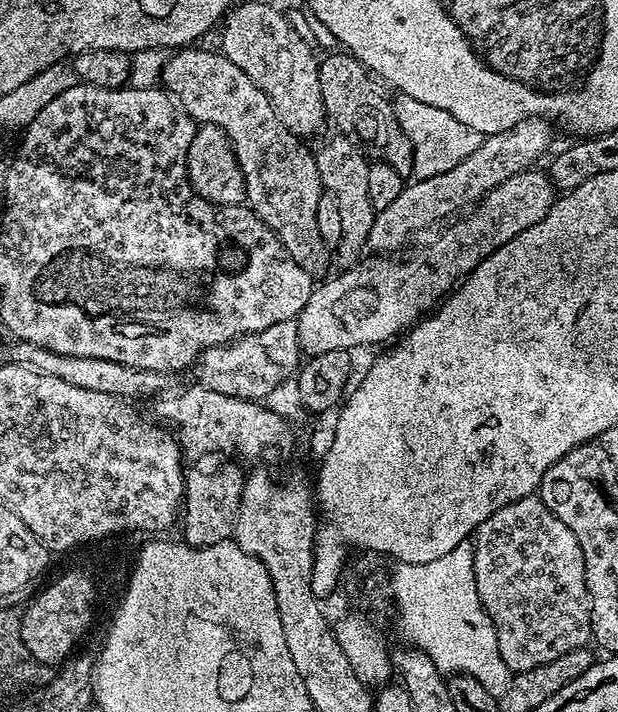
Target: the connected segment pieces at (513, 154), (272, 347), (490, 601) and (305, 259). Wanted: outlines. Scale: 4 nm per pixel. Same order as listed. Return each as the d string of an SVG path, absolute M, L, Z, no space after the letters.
M522 122L505 132L483 137L478 150L474 150L470 158L466 158L446 174L436 174L425 180L416 178L405 183L402 194L398 194L398 198L394 198L394 202L390 202L386 210L376 213L376 221L370 230L368 248L372 250L378 248L382 251L379 253L388 254L391 248L402 243L411 232L416 232L419 228L434 223L435 220L444 220L459 208L467 209L475 205L512 175L529 171L535 165L532 163L547 150L548 136L540 125L543 123L528 123Z
M284 321L261 332L253 332L251 336L241 336L223 346L203 349L195 361L195 383L206 390L239 400L264 402L287 376L292 378L297 375L301 363L299 339L291 323Z
M539 495L523 496L520 500L510 502L506 506L499 508L496 512L488 515L476 527L475 533L470 540L470 548L472 553L474 596L478 601L479 607L483 608L488 616L488 620L496 631L498 654L502 658L502 662L508 667L509 672L515 674L525 672L526 670L534 670L540 666L546 666L560 656L566 656L570 652L583 649L585 647L584 643L589 643L592 640L592 615L588 602L588 587L584 581L584 559L582 558L582 550L578 546L578 538L574 538L574 534L570 534L567 526L541 502Z
M188 46L183 50L176 50L167 57L165 62L162 84L165 89L178 101L181 108L200 124L213 124L218 126L228 136L232 142L232 149L238 158L238 166L244 175L246 182L246 204L255 212L257 218L267 226L280 239L282 246L290 254L290 258L313 278L324 278L329 275L328 264L330 268L330 245L322 242L322 234L318 234L318 198L322 191L320 182L320 171L316 165L315 155L310 151L303 139L294 135L274 114L274 106L226 58L224 53L219 50L207 52L200 46Z

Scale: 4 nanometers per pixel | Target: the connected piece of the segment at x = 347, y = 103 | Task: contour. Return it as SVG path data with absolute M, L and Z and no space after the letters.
M347 51L332 52L320 60L318 82L322 86L322 102L329 121L336 123L335 131L347 136L353 145L359 146L365 157L389 164L398 174L408 178L413 175L412 143L402 130L392 109L392 100L376 89L377 81L364 63Z

